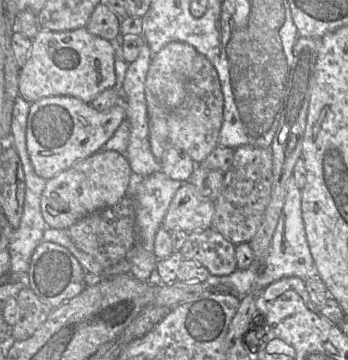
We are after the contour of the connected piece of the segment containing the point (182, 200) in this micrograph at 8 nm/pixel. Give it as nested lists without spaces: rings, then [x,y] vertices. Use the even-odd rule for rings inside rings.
[[[190,182],[176,191],[162,222],[169,231],[191,233],[211,228],[214,202],[201,197]]]

